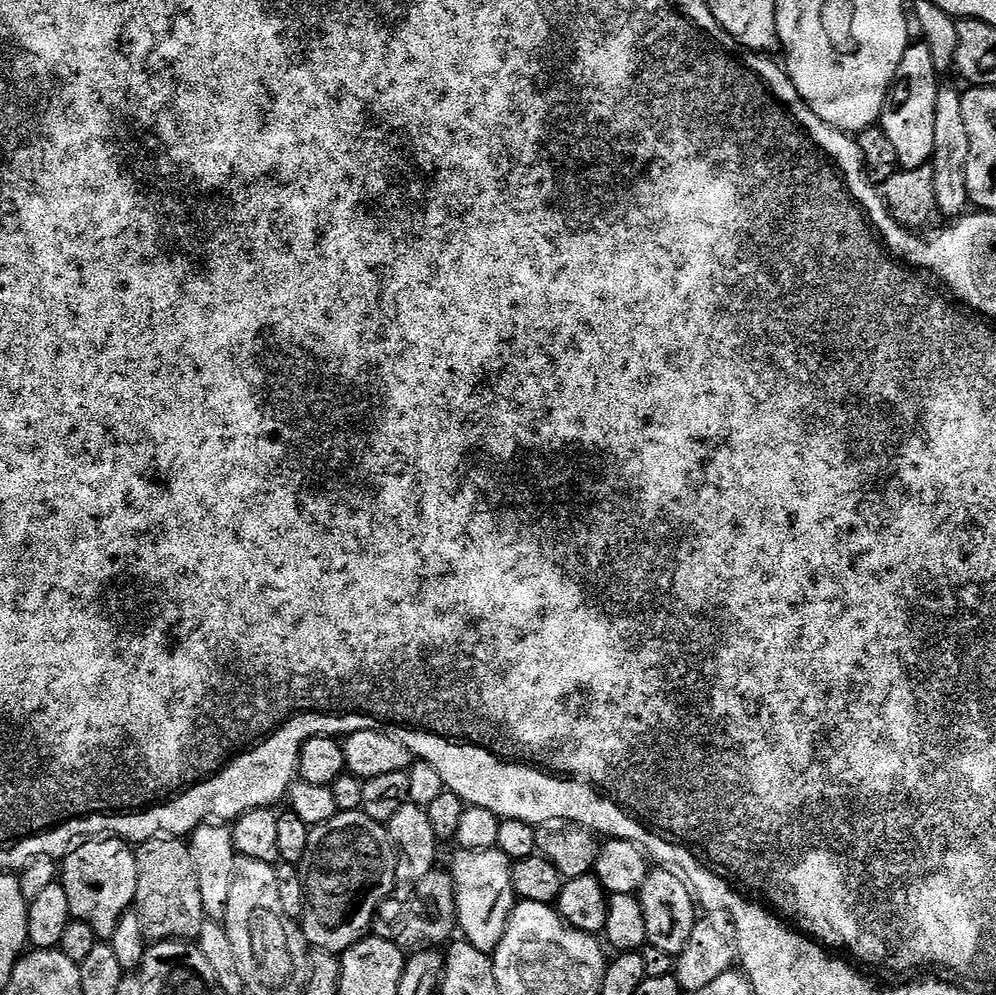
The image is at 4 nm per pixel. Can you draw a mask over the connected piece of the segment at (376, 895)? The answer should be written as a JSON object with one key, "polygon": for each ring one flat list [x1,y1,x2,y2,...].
{"polygon":[[362,811,337,812,334,818,315,825,308,833,308,845,303,864,299,865,304,882,304,937,313,949,342,954,350,946,369,935,372,919,384,904,384,899,396,891,396,848,387,827]]}

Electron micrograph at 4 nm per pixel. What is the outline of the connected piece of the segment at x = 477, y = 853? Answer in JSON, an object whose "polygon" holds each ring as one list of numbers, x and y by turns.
{"polygon":[[497,847,486,850,460,848,457,853,457,856,452,860,452,865,450,865,450,871,456,891,456,919,459,931,468,943,474,945,478,950,491,954,496,951,498,942,502,942,502,934,506,932,510,914,516,909,518,903,512,881,513,861,509,860,506,854,502,854]]}

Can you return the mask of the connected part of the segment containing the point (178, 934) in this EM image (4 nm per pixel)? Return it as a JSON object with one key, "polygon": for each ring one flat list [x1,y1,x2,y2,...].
{"polygon":[[180,838,143,841,135,849,138,862,138,894,134,910,142,918,145,941,197,939,206,922,202,894,198,894,198,874,194,870,192,849]]}

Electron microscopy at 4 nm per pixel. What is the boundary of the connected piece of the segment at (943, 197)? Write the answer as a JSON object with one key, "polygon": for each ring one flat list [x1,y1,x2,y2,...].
{"polygon":[[948,86,941,87,937,96,938,104,934,106,934,154,930,167,934,170,934,198,937,213,942,217,959,218,969,211,970,201,966,190,966,170,970,158,970,138,966,134,966,122,962,119,962,95]]}

